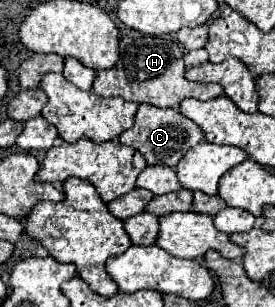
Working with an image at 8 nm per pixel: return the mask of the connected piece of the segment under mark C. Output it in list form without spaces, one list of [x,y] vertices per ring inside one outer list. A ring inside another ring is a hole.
[[[141,104],[135,116],[135,126],[123,132],[119,140],[121,144],[127,144],[139,150],[145,156],[147,164],[167,164],[175,168],[175,164],[181,160],[187,148],[193,148],[199,142],[203,142],[205,134],[201,134],[201,130],[197,128],[197,124],[193,124],[193,120],[189,120],[187,116],[181,116],[177,108],[157,108],[151,104]],[[161,160],[169,160],[169,162],[161,162]]]

